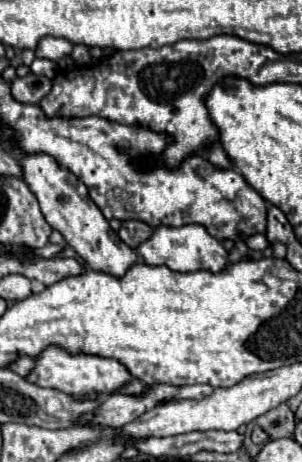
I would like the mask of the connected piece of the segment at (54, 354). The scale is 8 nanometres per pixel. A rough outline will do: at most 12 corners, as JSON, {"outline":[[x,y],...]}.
{"outline":[[49,346],[29,382],[73,396],[109,396],[129,368]]}

